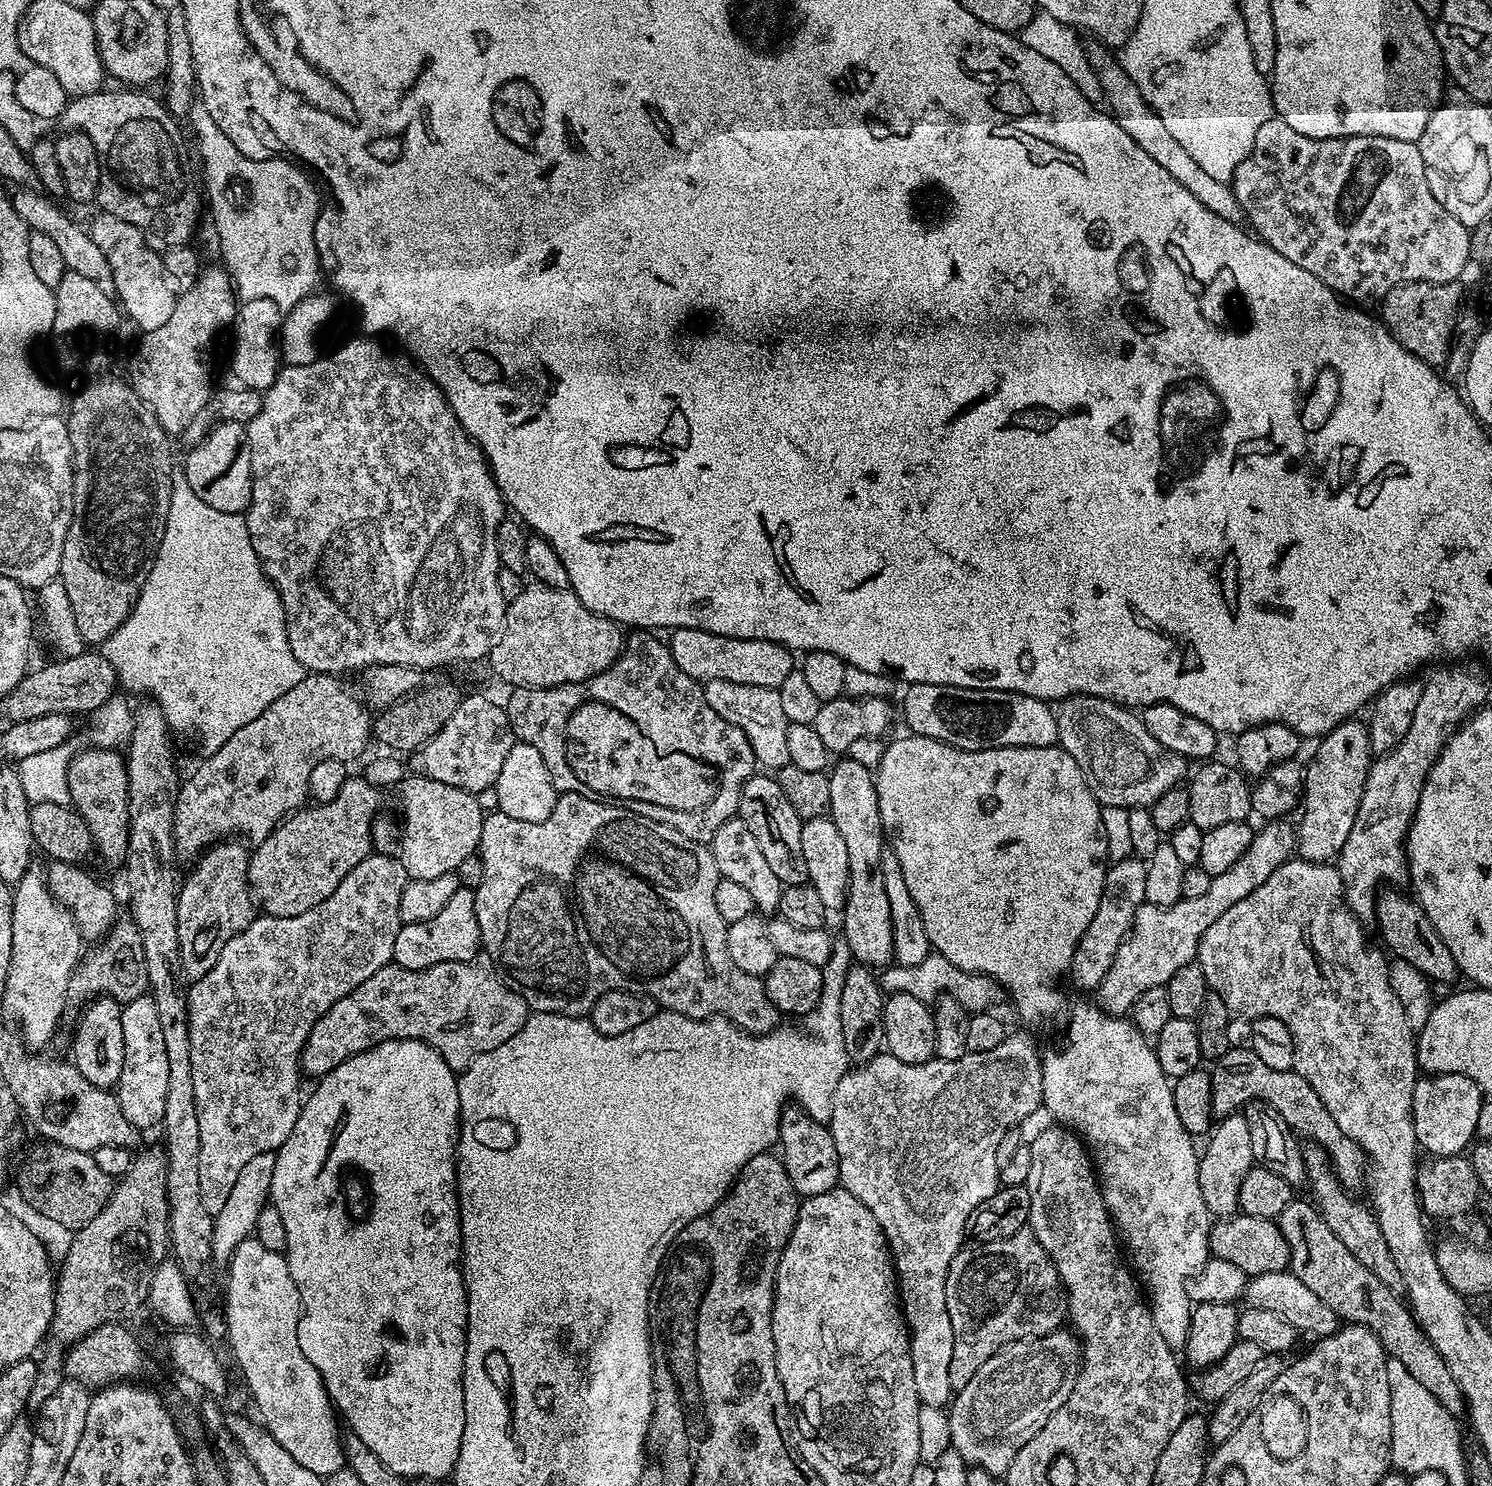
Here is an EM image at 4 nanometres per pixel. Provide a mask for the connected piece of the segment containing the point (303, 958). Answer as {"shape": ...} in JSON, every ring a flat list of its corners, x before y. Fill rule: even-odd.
{"shape":[[370,855,362,862,358,862,358,866,354,866,354,870,350,870,350,874,342,878,338,890,334,890,334,894,330,894,326,902,314,906,314,910,306,910,306,914,298,914,294,918,278,918,267,914,257,915,252,924,246,926,246,930,242,930,237,936,230,938,230,942,226,942,226,950,222,950,218,962,214,962,212,969,201,980,191,981,187,993,188,1021,190,1022,190,1071,194,1074,194,1102,198,1106,198,1134,200,1135,198,1186,208,1212,215,1214,218,1210,222,1210,226,1198,230,1198,230,1190,234,1190,234,1182,238,1178,238,1173,246,1167,246,1162,250,1162,250,1158,255,1158,257,1154,275,1152,282,1146,282,1142,286,1142,286,1138,290,1138,294,1130,294,1122,298,1122,298,1114,302,1107,300,1055,304,1050,310,1030,314,1030,314,1022,318,1022,322,1014,326,1014,326,1010,330,1010,330,1006,338,1002,338,998,346,998,346,994,362,986,362,982,366,982,370,974,393,963,394,938,398,938,398,930,401,925,402,890,407,886,408,881,406,870,403,869,402,862,395,855]]}

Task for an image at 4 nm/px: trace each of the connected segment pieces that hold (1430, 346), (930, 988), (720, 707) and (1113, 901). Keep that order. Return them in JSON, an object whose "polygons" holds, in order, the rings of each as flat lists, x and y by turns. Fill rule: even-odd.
{"polygons":[[[1455,280,1410,282,1394,286,1394,290,1386,293,1379,305,1383,327,1396,337,1396,341,1407,352,1422,358,1422,362,1433,366,1444,366,1453,347,1452,335,1455,334,1456,313,1462,307,1460,286],[1382,315,1384,315,1384,320]],[[930,954,926,958,922,958,922,962,918,962,918,966,902,966,893,963,879,973,878,979,880,989,885,994,893,992,910,994,911,997,925,1002,951,998,970,1014,995,1009,997,1007,995,1004,999,1002,1000,996,1002,997,999,982,990,979,989,976,980,976,977,972,958,970,958,966,954,966,954,962,950,962,938,954]],[[722,678,705,680,702,687,710,710,744,731,756,755,757,765,764,767,765,764,768,767,765,769,779,770,790,763,793,759,792,748,788,745,790,725,786,714,782,714,782,698,777,689,726,682]],[[1129,858,1117,860,1109,867,1104,879,1102,898,1098,902,1098,914,1090,918,1090,926,1086,926,1086,934,1078,942,1074,950,1074,958,1070,969,1070,980,1080,988,1094,990,1106,978,1106,970,1114,962,1114,954,1118,954,1118,946,1128,937,1136,911,1145,903,1146,863,1143,859]]]}

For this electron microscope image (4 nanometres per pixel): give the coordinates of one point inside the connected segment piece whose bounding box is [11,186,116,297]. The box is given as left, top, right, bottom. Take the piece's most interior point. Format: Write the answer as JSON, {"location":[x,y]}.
{"location":[39,212]}

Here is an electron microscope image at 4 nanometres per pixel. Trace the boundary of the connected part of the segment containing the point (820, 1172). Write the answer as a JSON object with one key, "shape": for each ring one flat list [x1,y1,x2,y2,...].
{"shape":[[800,1108,785,1109,780,1119,779,1147,784,1147,782,1159,786,1174,801,1198,826,1194,840,1184,840,1163,838,1150,834,1146,832,1130,828,1124,819,1124,812,1116]]}

